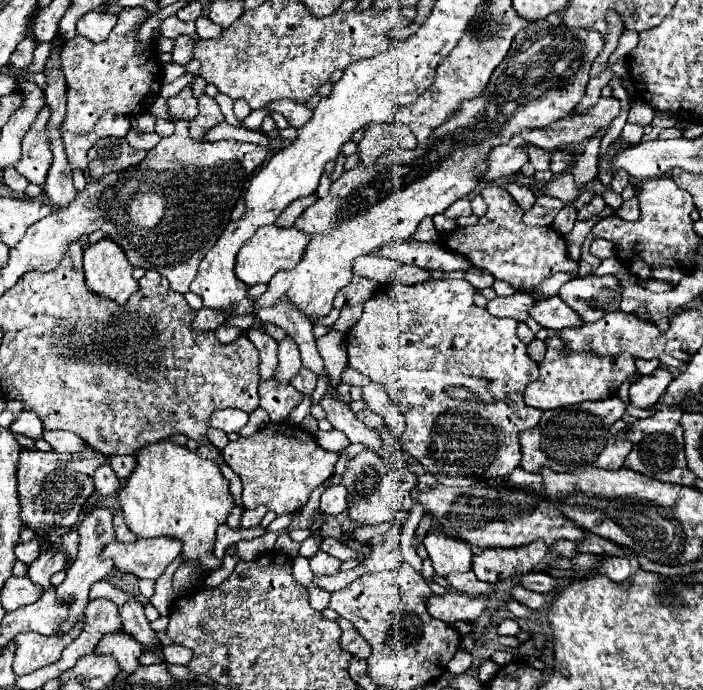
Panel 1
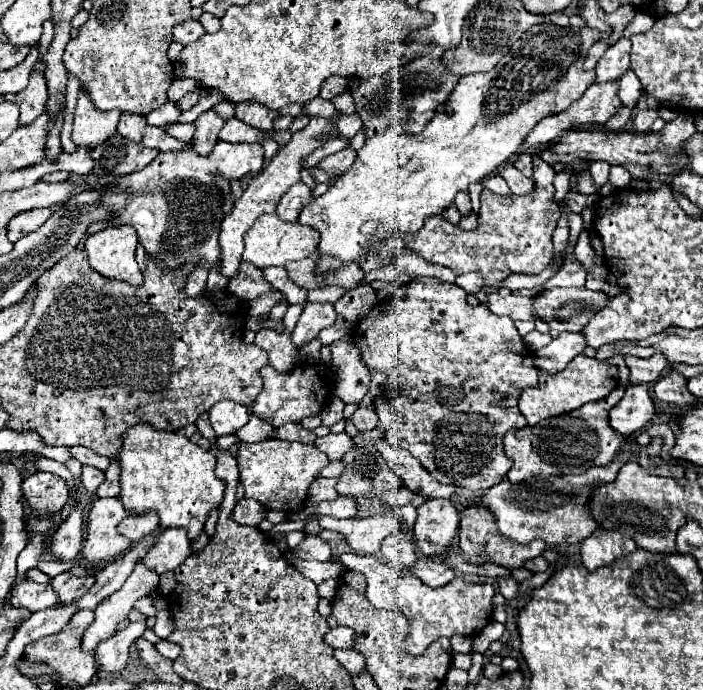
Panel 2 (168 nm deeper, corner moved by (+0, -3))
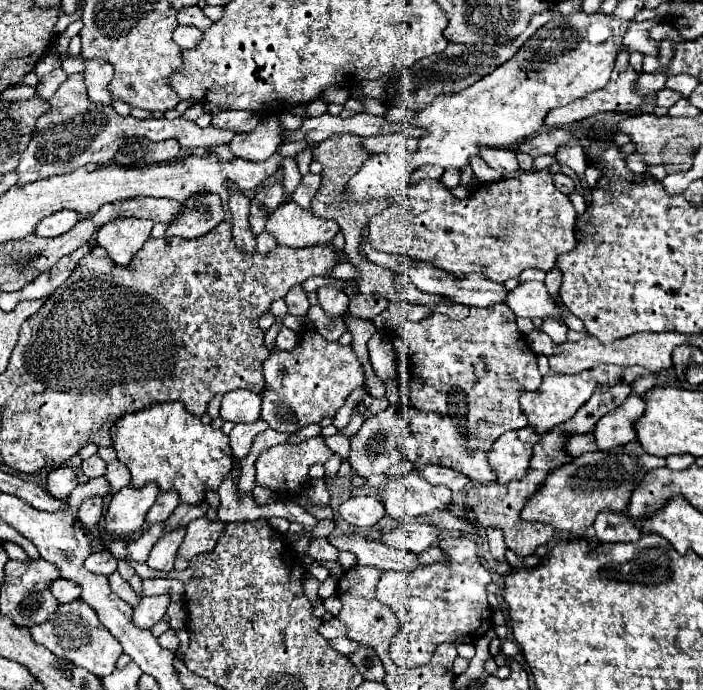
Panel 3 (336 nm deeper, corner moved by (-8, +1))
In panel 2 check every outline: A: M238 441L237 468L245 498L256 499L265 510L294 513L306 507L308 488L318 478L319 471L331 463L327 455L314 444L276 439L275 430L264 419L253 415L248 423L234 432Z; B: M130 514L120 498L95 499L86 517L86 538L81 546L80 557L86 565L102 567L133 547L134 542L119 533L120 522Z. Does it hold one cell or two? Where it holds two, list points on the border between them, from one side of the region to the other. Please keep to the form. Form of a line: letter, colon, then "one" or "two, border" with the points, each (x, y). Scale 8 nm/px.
A: two, border (273, 437), (258, 442), (240, 442)
B: one

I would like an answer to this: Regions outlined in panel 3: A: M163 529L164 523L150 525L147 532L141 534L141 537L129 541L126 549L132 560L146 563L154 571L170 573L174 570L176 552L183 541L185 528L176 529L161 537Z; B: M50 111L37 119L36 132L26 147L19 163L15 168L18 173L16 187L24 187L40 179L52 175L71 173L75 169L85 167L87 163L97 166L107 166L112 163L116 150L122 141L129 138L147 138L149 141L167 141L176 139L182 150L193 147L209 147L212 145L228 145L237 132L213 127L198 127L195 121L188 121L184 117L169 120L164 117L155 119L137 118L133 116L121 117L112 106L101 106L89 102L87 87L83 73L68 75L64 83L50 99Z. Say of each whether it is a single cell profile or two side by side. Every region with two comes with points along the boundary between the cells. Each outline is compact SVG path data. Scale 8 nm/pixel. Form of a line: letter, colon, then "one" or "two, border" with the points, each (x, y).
A: two, border (161, 537), (149, 551), (145, 562)
B: one

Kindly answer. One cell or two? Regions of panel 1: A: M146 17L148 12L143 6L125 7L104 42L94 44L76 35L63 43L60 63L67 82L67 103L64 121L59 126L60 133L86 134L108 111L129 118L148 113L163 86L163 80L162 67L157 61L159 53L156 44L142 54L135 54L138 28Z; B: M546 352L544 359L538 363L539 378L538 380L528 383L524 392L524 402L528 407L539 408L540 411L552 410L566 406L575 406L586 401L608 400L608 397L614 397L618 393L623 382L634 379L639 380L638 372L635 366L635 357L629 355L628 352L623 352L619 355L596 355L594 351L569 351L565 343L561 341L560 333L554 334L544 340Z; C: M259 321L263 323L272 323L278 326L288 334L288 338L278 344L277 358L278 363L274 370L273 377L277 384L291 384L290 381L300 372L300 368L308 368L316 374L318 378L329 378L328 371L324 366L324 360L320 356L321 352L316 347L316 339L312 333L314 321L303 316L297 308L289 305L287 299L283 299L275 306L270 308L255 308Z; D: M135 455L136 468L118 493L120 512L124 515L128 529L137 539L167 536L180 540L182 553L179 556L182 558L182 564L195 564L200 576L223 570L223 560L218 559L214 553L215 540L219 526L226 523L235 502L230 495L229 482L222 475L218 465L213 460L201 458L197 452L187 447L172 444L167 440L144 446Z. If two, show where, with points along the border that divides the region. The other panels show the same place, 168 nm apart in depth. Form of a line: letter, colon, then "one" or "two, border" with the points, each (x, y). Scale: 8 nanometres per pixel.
A: one
B: one
C: two, border (288, 337), (296, 345), (300, 364), (303, 367)
D: one

